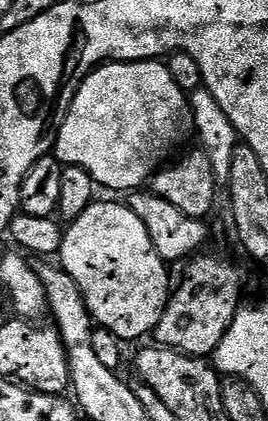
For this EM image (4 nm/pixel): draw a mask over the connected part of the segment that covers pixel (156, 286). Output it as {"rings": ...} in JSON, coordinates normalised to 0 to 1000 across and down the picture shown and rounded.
{"rings":[[[354,477],[332,489],[291,520],[269,523],[239,542],[243,561],[235,563],[235,582],[220,599],[220,625],[239,644],[276,663],[295,677],[306,698],[317,703],[321,717],[332,724],[336,741],[373,774],[392,777],[407,786],[433,791],[455,810],[481,810],[481,805],[526,805],[541,793],[582,789],[593,762],[608,753],[616,732],[631,724],[631,703],[638,698],[638,644],[612,615],[578,591],[571,568],[549,553],[549,544],[534,534],[534,525],[515,515],[500,501],[478,492],[463,480],[451,482],[377,482],[381,477]]]}

